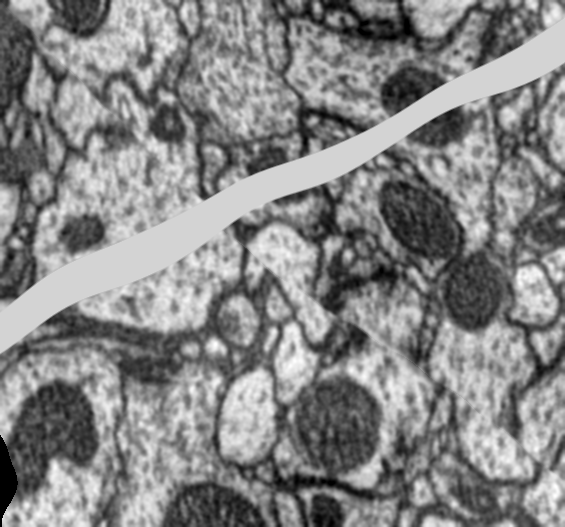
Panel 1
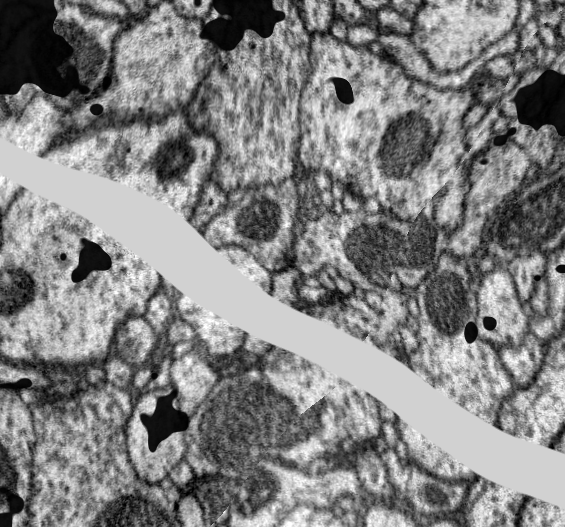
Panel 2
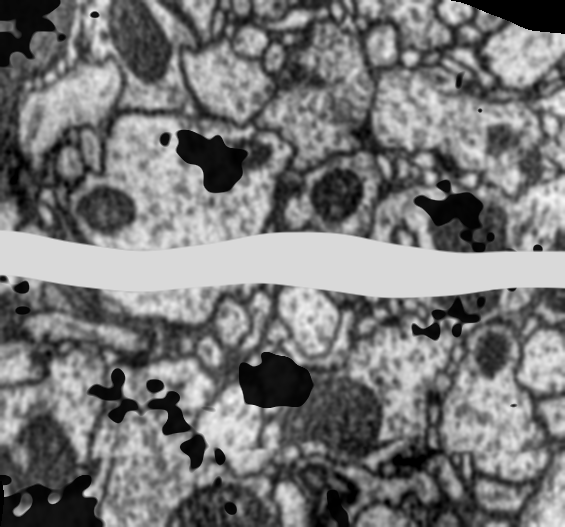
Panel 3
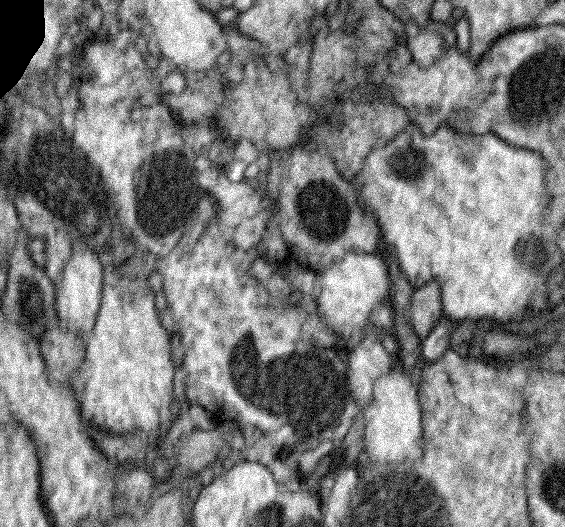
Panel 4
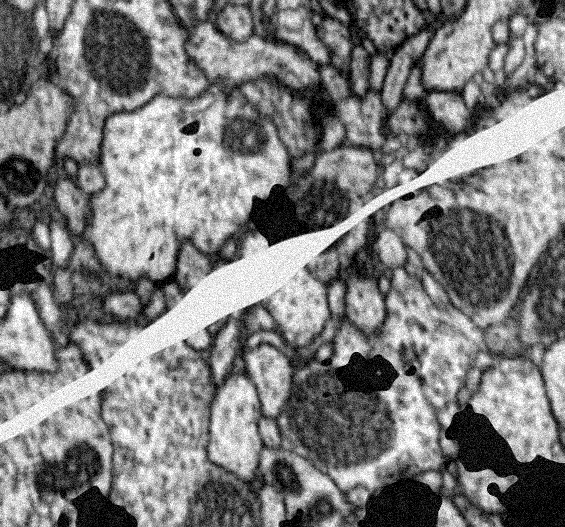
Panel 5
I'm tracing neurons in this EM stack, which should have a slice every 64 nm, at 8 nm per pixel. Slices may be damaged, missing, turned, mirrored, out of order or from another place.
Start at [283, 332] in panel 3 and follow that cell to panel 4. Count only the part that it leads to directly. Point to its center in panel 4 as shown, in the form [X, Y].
[382, 317]

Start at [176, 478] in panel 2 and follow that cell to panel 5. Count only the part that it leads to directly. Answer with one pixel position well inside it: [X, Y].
[270, 434]

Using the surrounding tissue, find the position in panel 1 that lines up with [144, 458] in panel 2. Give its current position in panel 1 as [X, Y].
[227, 447]

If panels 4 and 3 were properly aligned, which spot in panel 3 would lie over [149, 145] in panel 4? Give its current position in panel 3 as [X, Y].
[512, 198]

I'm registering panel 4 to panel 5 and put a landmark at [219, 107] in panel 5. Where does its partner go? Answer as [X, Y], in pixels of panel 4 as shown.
[429, 137]

